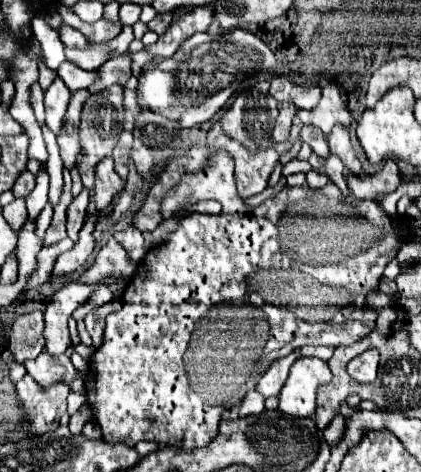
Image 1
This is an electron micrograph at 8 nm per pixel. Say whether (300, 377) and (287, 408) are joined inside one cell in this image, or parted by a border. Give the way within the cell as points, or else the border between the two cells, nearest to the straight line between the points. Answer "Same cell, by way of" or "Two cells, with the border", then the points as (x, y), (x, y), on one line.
Same cell, by way of (293, 392)

